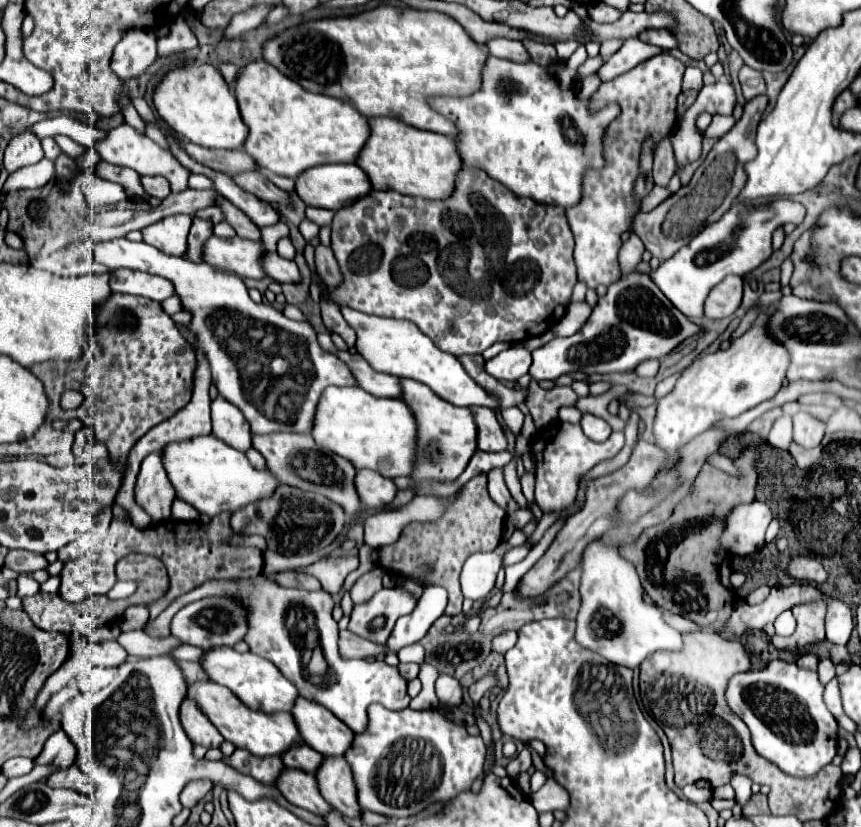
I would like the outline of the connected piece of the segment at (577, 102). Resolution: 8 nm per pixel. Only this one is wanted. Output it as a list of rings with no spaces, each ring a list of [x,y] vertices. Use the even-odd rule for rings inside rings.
[[[580,45],[570,56],[568,67],[554,69],[540,67],[534,61],[514,63],[488,55],[482,85],[476,93],[468,97],[430,97],[428,105],[456,125],[456,149],[464,167],[484,169],[516,195],[572,207],[580,201],[584,171],[604,165],[600,137],[620,113],[616,105],[588,113],[590,99],[578,99],[576,69],[586,57],[586,49]]]

